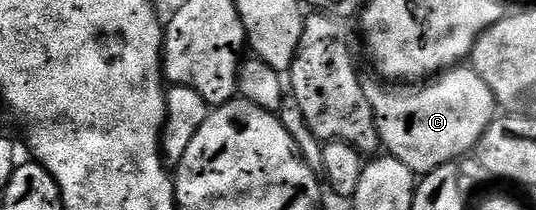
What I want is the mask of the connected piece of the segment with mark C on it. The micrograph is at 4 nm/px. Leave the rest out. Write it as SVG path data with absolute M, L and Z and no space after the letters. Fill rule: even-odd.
M472 67L447 69L420 83L385 84L380 80L377 81L365 85L365 94L377 117L377 131L381 135L381 145L389 148L386 150L392 156L398 157L414 175L435 171L435 167L456 162L470 151L476 150L481 136L499 113L499 106L493 93Z

